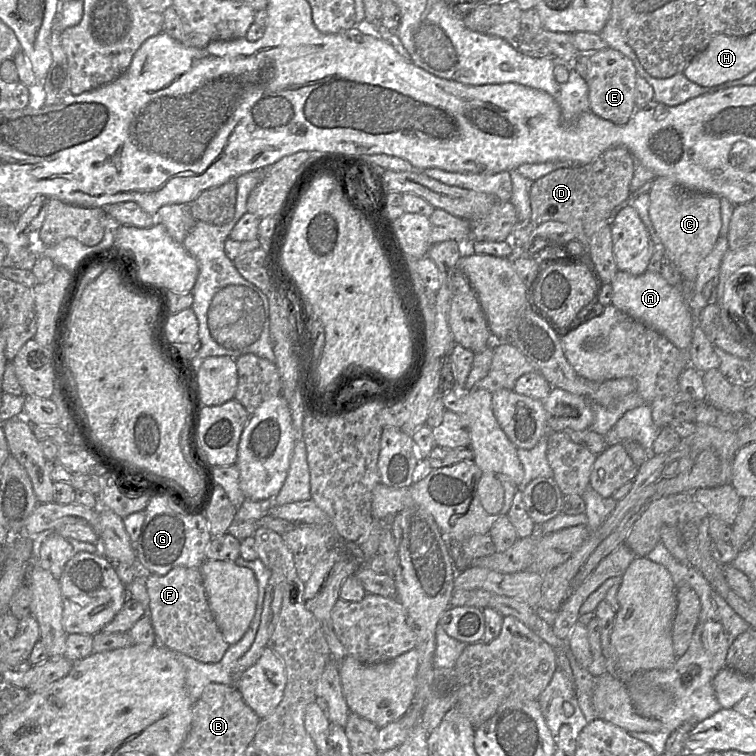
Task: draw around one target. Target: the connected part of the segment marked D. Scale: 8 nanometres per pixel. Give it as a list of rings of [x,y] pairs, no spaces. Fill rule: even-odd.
[[[616,146],[589,164],[563,167],[533,181],[530,189],[531,221],[536,225],[548,221],[566,223],[574,230],[575,240],[588,248],[591,237],[610,224],[614,208],[631,195],[634,168],[635,159],[630,151],[624,146]]]

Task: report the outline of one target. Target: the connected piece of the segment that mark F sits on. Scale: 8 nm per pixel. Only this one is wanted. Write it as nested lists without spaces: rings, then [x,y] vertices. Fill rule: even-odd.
[[[175,567],[166,575],[147,574],[149,617],[164,647],[203,663],[217,663],[229,644],[211,612],[199,568]]]

